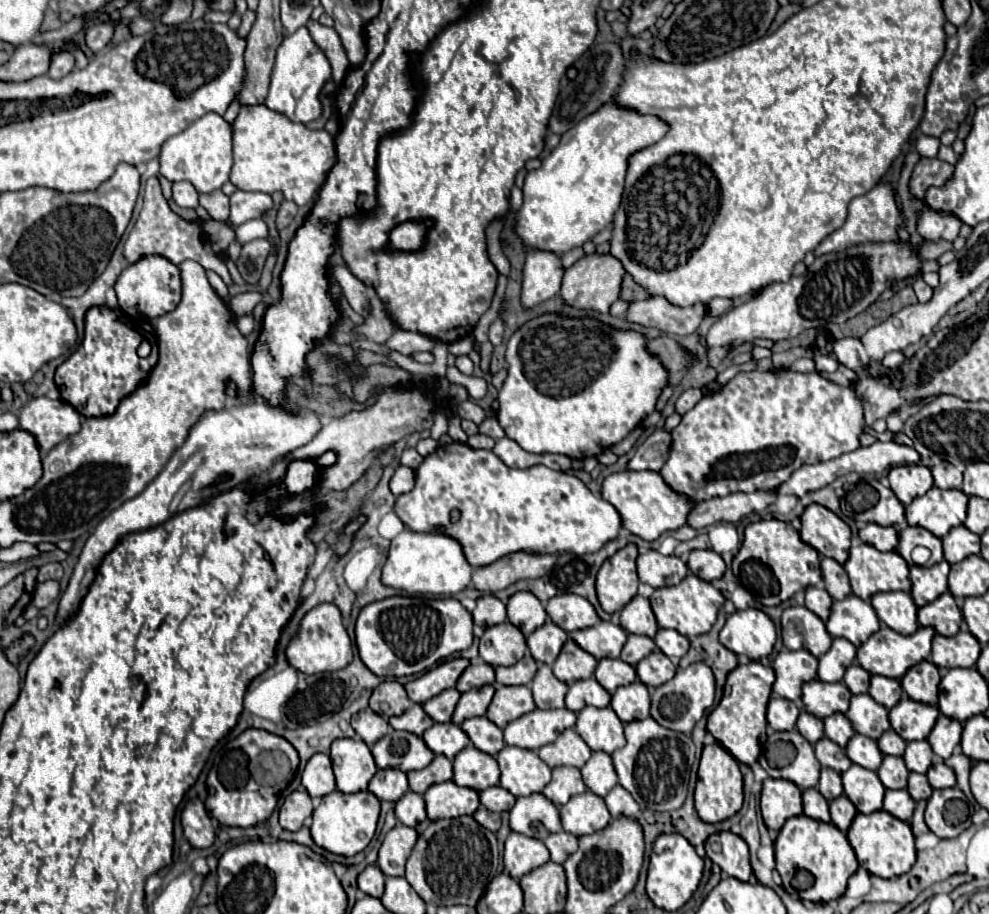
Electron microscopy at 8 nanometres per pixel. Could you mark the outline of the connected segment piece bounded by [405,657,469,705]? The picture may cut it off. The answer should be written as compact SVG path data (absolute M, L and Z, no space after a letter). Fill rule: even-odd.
M451 659L451 661L443 661L441 665L429 669L427 673L423 673L421 677L409 681L405 685L405 691L409 695L409 699L413 703L425 703L427 699L439 695L441 691L455 687L457 679L461 677L461 673L465 671L465 667L469 665L469 659Z

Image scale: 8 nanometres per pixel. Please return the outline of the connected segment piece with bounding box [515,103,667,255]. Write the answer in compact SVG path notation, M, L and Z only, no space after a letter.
M605 103L605 107L597 111L597 115L589 115L589 119L577 123L573 131L567 131L561 137L559 145L549 153L549 157L543 159L541 169L529 171L525 177L523 205L515 213L515 235L523 241L523 247L563 255L569 249L581 247L583 243L591 241L611 223L615 211L619 209L629 155L657 143L665 133L667 127L665 123L661 123L661 119L651 115L637 115L635 111L625 111L615 103Z

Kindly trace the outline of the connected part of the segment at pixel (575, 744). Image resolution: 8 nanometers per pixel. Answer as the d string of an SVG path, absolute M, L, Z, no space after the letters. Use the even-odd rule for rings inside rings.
M565 729L557 741L541 747L537 751L537 755L553 769L557 765L569 765L569 767L577 767L581 769L587 759L591 757L591 749L587 747L587 743L577 735L575 729Z

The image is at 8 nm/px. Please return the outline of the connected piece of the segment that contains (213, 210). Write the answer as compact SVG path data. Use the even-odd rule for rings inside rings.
M213 191L213 195L199 195L199 205L205 207L217 221L225 221L229 217L229 197L223 195L223 191Z

